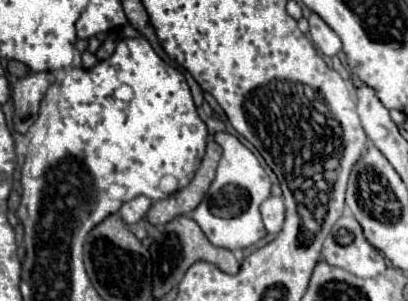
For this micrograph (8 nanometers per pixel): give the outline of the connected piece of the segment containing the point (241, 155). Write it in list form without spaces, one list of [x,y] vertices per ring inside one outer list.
[[[217,133],[215,141],[223,149],[219,167],[217,167],[217,177],[211,183],[205,199],[191,213],[191,219],[201,227],[205,237],[215,247],[223,247],[229,251],[247,249],[267,235],[259,215],[259,205],[269,197],[271,181],[265,169],[259,165],[257,157],[237,137],[229,133]]]

